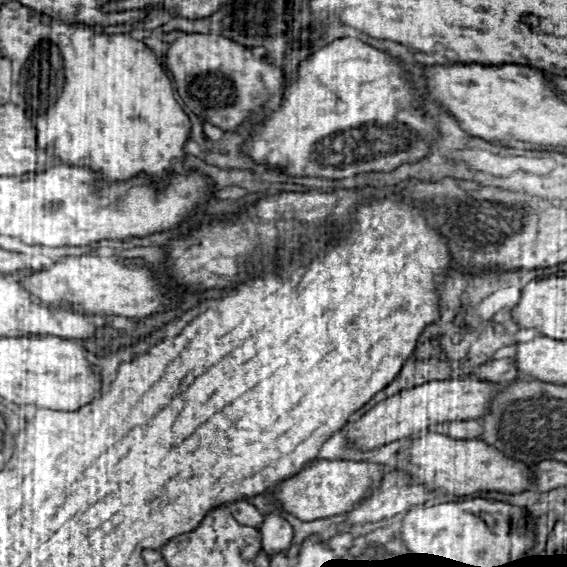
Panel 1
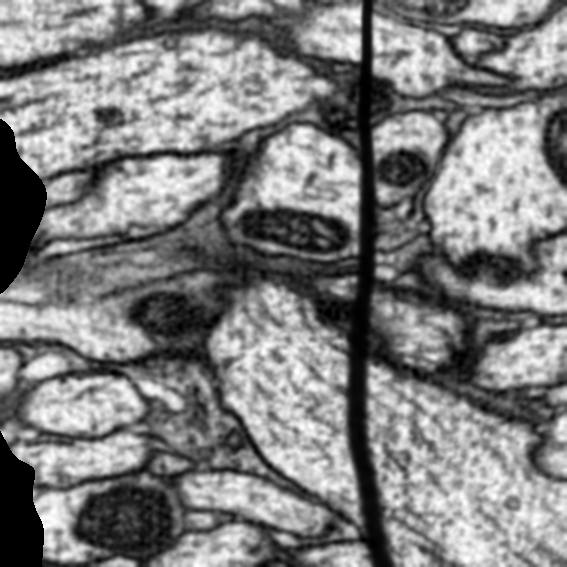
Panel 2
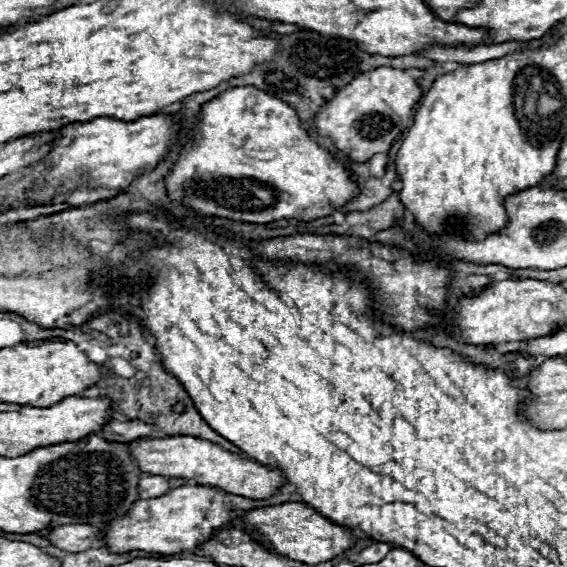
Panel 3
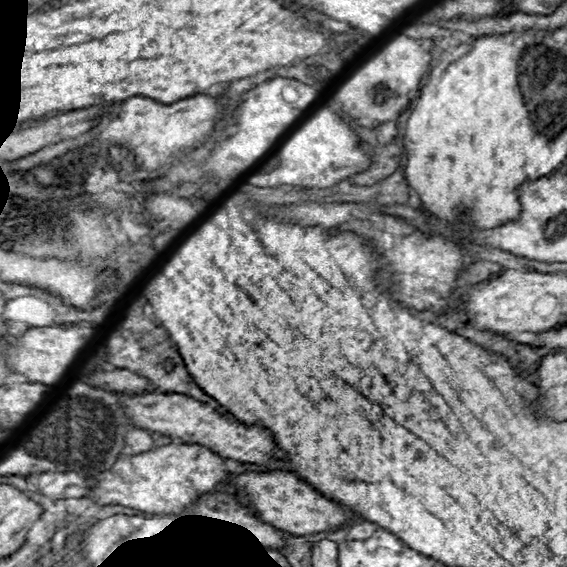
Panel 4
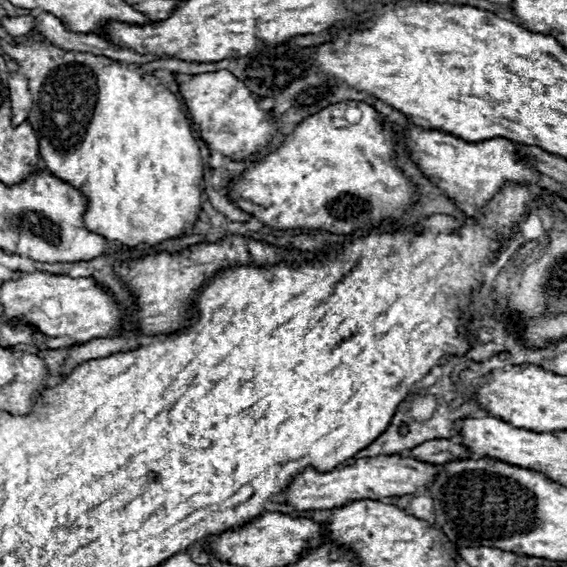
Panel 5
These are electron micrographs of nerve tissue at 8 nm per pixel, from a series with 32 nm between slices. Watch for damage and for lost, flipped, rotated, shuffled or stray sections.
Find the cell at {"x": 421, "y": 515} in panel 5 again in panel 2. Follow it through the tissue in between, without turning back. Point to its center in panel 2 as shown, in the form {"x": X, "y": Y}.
{"x": 195, "y": 521}

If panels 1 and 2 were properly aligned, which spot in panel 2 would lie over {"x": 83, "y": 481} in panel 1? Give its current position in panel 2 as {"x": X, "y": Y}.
{"x": 544, "y": 552}

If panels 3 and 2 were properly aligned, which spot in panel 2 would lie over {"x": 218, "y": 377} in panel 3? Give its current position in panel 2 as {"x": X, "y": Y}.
{"x": 279, "y": 414}

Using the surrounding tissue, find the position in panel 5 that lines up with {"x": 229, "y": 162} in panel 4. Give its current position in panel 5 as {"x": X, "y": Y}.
{"x": 403, "y": 192}

